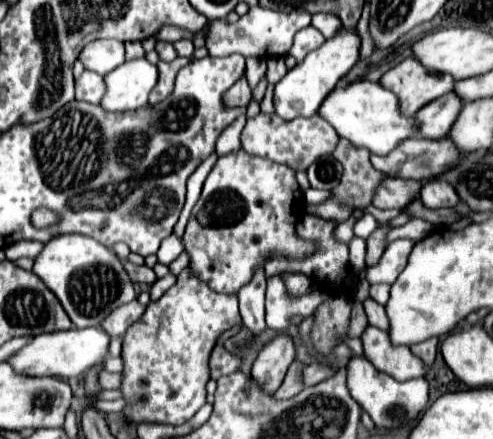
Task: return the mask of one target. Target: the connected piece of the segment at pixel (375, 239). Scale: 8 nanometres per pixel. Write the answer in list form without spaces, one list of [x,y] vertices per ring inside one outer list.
[[[378,228],[376,232],[372,232],[372,236],[366,240],[368,242],[368,252],[366,252],[366,266],[374,266],[382,252],[384,252],[384,236],[390,228]]]

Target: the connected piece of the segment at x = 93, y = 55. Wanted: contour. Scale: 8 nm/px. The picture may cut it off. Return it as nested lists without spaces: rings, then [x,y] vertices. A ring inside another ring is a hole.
[[[94,40],[84,46],[84,50],[80,52],[80,60],[86,70],[106,76],[124,62],[124,44],[112,40]]]

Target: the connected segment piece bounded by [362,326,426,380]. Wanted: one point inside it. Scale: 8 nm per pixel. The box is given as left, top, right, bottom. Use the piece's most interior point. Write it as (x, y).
(398, 361)

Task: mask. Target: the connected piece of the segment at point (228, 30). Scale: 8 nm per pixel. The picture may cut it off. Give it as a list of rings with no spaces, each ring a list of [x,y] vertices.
[[[252,6],[248,14],[244,14],[236,24],[226,24],[226,20],[214,20],[206,36],[206,48],[210,56],[228,56],[228,54],[242,54],[244,58],[286,56],[292,46],[294,34],[306,28],[308,24],[310,24],[310,16],[306,16],[306,12],[302,10],[294,10],[286,14],[286,12],[262,8],[262,6]]]

